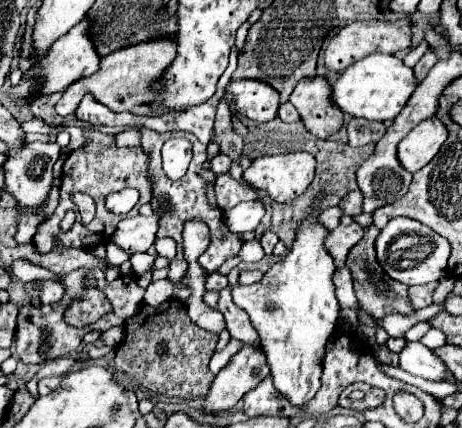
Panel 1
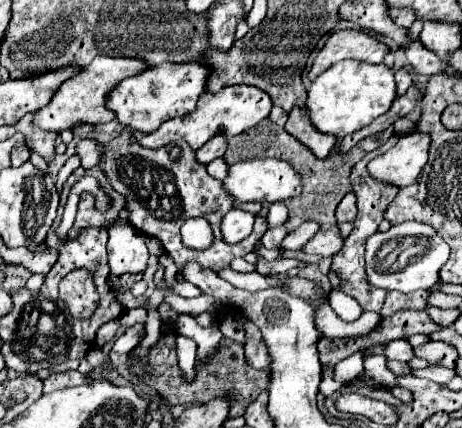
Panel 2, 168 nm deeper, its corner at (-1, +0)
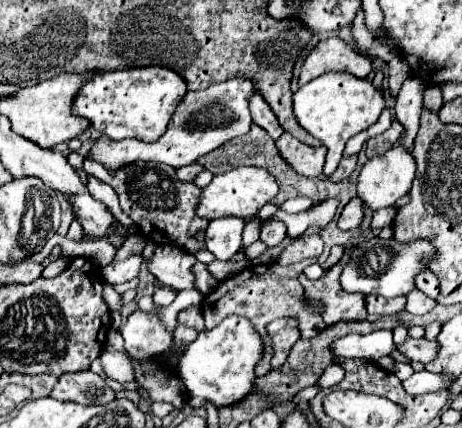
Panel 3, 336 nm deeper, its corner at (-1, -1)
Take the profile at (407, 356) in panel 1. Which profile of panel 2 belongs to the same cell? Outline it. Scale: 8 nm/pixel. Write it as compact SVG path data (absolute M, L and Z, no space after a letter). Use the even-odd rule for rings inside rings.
M394 340L386 344L386 358L398 362L410 362L414 358L414 348L408 340Z

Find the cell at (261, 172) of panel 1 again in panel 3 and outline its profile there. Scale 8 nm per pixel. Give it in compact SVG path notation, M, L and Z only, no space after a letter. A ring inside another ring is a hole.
M236 167L232 171L214 175L208 187L202 189L200 201L196 207L196 215L202 219L216 219L216 217L248 217L260 211L268 201L272 201L278 193L278 183L266 169L254 169L254 167Z

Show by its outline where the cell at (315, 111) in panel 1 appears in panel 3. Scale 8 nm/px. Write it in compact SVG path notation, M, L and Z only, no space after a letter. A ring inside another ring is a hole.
M282 135L276 141L276 149L280 151L280 157L288 163L290 169L294 169L298 175L304 177L318 177L324 167L324 147L310 147L302 145L296 137Z

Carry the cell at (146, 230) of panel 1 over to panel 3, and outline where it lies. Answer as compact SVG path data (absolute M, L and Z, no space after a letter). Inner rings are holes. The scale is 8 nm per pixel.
M130 257L126 261L118 261L118 263L110 263L108 267L104 267L102 277L106 283L126 283L134 277L138 277L138 269L142 265L142 257Z

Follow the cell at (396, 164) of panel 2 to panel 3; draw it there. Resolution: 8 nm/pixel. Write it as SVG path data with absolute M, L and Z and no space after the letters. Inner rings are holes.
M396 147L390 149L386 155L368 159L368 163L362 167L360 175L358 175L358 189L356 195L362 201L362 205L370 207L372 211L384 209L394 205L402 195L406 195L410 191L410 185L414 181L414 173L416 173L416 165L414 165L414 157L410 151L406 151L404 147Z

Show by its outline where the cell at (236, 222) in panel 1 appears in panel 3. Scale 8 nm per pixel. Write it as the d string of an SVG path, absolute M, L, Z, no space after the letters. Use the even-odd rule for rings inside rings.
M220 217L212 219L206 227L204 241L206 249L220 261L232 259L242 245L242 219L238 217Z

